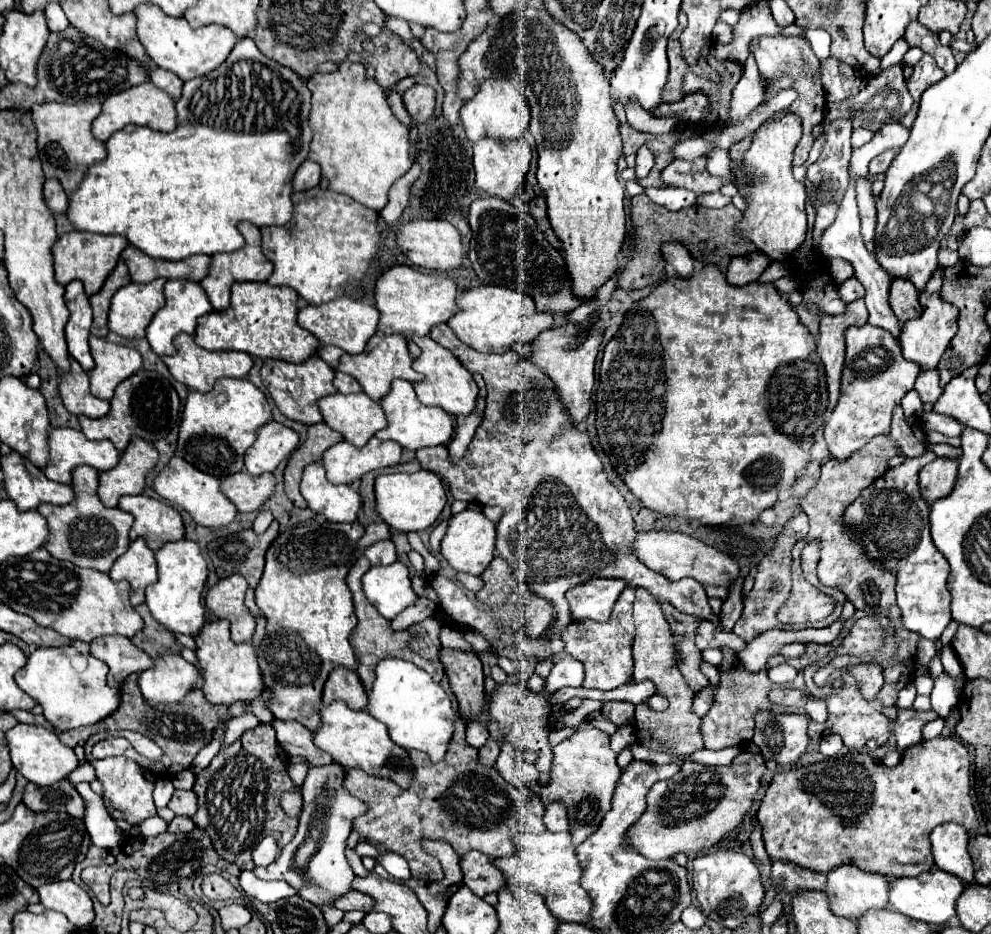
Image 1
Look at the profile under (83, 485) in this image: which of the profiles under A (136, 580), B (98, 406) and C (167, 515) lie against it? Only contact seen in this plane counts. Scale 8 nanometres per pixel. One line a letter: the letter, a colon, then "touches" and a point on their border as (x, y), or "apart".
A: touches (119, 556)
B: apart
C: touches (131, 524)

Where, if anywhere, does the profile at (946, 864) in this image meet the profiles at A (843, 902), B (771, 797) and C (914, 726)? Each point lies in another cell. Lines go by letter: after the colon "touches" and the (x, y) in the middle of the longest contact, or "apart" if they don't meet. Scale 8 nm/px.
A: apart
B: touches (937, 825)
C: apart

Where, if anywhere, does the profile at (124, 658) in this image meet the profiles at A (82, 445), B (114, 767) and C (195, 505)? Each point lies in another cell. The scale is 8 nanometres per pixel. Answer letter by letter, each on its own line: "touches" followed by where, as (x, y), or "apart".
A: apart
B: apart
C: apart

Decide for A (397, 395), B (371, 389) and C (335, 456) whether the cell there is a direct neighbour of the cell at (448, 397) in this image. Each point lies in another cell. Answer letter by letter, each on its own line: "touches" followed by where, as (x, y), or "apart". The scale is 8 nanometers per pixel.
A: touches (430, 405)
B: touches (418, 372)
C: apart

